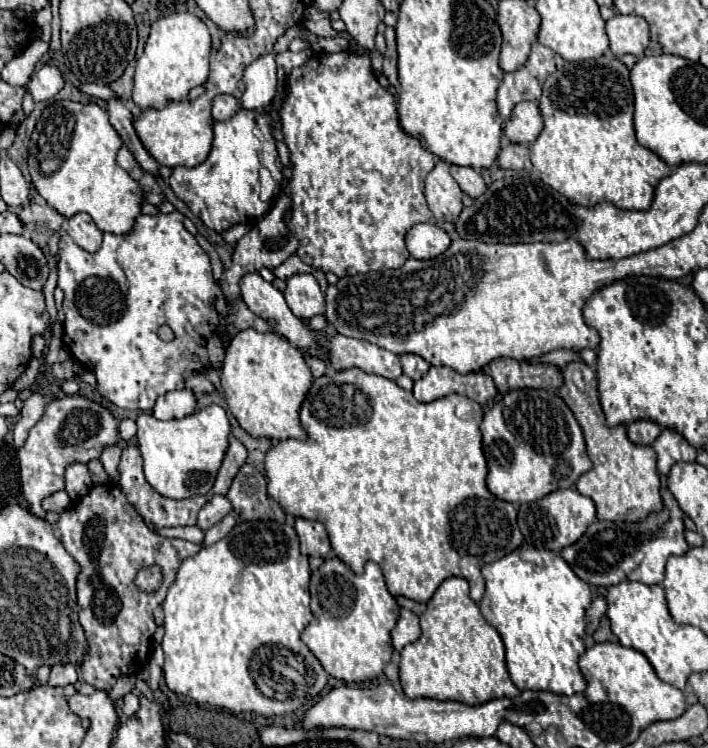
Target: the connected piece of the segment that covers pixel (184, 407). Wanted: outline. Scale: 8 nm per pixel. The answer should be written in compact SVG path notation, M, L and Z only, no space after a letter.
M172 391L172 393L166 393L164 397L158 397L154 409L152 409L152 415L156 419L182 419L182 417L188 417L196 411L196 397L192 391Z

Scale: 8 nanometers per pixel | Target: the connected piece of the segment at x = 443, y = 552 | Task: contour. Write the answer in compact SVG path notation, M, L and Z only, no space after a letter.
M346 369L346 371L332 371L326 373L320 379L314 379L306 401L302 403L300 409L300 421L302 427L308 433L306 441L294 441L294 439L286 439L280 441L278 445L274 445L268 455L266 455L266 477L268 477L268 493L272 499L276 499L284 511L292 513L294 517L306 517L312 521L322 521L332 549L334 553L354 571L354 573L364 573L364 565L368 561L374 561L382 567L384 577L386 577L386 585L388 591L398 597L404 595L408 599L426 603L434 591L438 589L438 585L448 579L448 577L464 577L470 583L470 595L476 603L480 603L482 595L484 595L484 579L482 579L482 567L486 563L498 561L500 557L516 551L518 547L522 547L524 537L518 529L516 523L516 507L512 503L500 501L498 497L494 497L488 487L486 487L486 475L488 475L488 465L486 465L486 457L482 451L482 433L480 433L480 421L484 419L484 409L480 403L464 397L464 395L448 395L442 399L436 399L432 403L420 403L414 399L412 391L400 389L400 385L396 385L396 381L374 375L374 373L366 373L362 369Z

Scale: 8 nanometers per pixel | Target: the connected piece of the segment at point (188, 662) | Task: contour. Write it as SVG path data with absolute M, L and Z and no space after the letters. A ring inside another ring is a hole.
M238 521L234 525L234 529L222 537L218 543L202 547L194 557L188 557L180 563L176 579L172 583L172 587L168 589L168 595L162 603L164 607L164 641L162 641L162 649L164 649L164 681L168 685L170 691L190 697L198 703L208 703L214 707L224 707L230 709L234 713L240 711L252 711L252 713L260 713L264 717L272 717L272 715L288 715L292 711L296 711L298 707L306 705L310 699L314 699L328 683L328 673L324 671L324 667L320 665L320 661L312 655L312 651L302 643L300 633L302 629L310 623L312 613L310 613L310 593L308 593L308 581L310 581L310 567L308 567L308 557L300 553L298 549L298 537L292 525L288 523L278 523L278 521Z

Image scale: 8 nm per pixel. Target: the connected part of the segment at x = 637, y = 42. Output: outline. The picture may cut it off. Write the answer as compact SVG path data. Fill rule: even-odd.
M616 13L606 21L606 33L610 39L610 51L616 57L622 57L624 53L642 57L650 43L650 29L644 17Z

